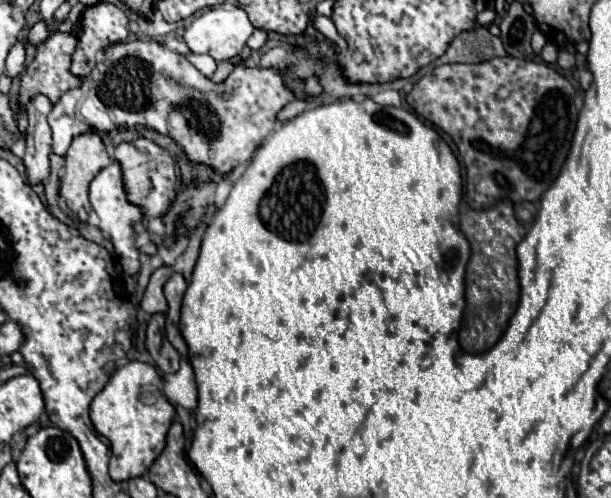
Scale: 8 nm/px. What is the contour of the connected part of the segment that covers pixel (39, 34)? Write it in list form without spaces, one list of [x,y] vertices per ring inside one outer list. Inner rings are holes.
[[[37,21],[35,25],[33,25],[33,29],[31,29],[31,33],[29,33],[29,41],[33,43],[33,45],[37,45],[37,43],[41,43],[41,41],[45,41],[49,37],[49,33],[47,33],[47,29],[45,29],[45,25],[43,25],[43,21]]]

